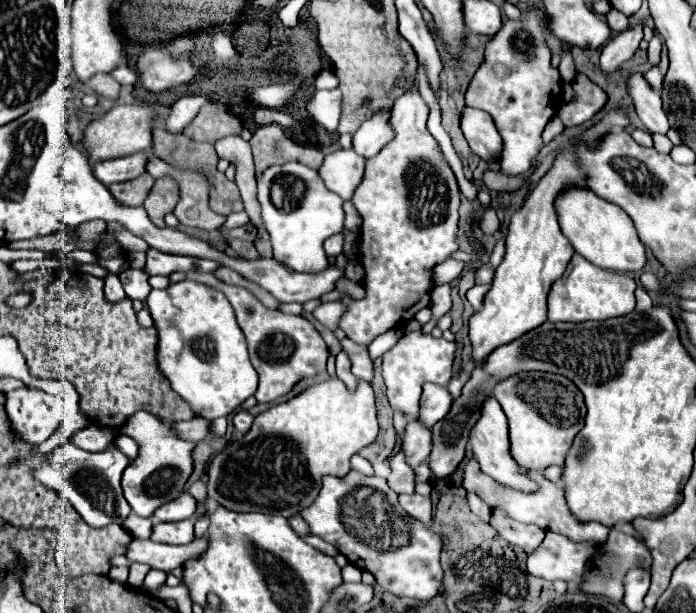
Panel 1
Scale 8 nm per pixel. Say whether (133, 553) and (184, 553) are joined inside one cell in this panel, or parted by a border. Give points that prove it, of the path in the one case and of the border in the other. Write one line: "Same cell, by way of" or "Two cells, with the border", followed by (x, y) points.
Same cell, by way of (159, 551)

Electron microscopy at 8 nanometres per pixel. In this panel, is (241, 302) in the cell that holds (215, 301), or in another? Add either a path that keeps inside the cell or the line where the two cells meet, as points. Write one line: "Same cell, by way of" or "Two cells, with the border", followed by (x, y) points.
Two cells, with the border (187, 279), (217, 288), (226, 295), (234, 309), (238, 326), (240, 326), (244, 333), (249, 359), (258, 373), (259, 380)

